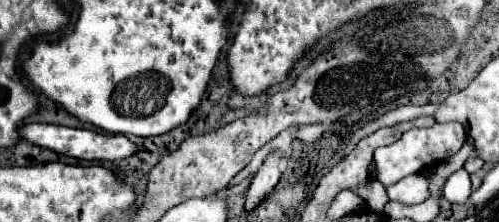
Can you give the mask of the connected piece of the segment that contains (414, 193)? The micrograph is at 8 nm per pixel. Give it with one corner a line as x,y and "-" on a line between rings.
408,175
398,183
386,187
390,201
398,201
402,205
416,205
428,199
428,179
422,175

